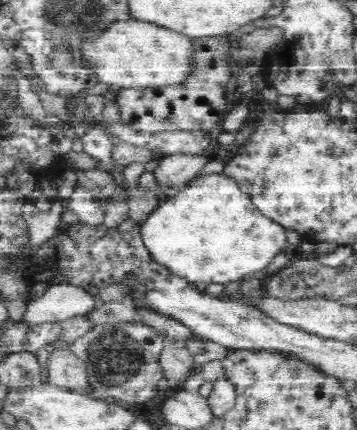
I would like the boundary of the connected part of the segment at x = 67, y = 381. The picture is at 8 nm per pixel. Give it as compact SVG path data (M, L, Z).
M57 346L48 355L48 383L64 389L88 392L86 366L71 351L70 347Z

